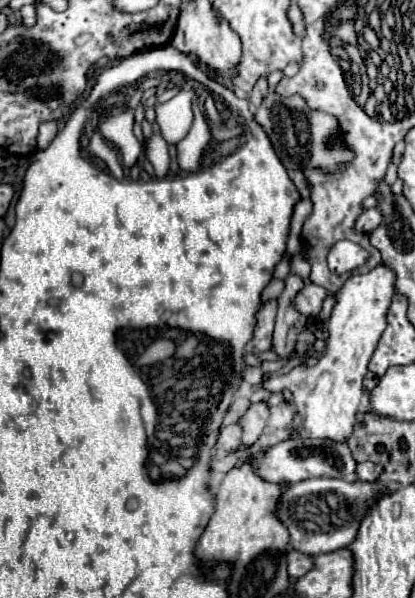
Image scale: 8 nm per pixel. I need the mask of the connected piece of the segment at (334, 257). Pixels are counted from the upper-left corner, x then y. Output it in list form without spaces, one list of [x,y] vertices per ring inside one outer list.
[[[340,240],[336,242],[327,255],[329,269],[335,274],[352,272],[368,260],[368,252],[354,242]]]

